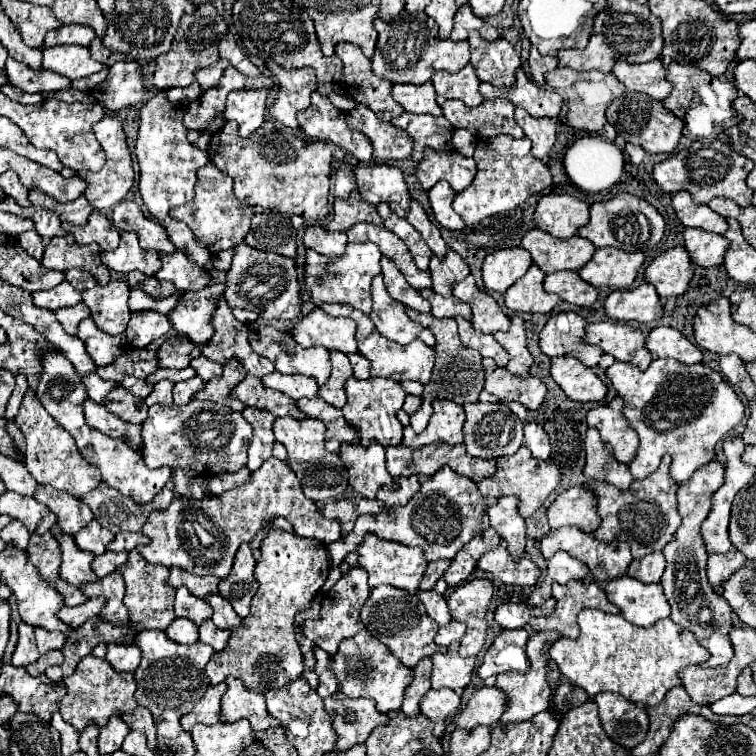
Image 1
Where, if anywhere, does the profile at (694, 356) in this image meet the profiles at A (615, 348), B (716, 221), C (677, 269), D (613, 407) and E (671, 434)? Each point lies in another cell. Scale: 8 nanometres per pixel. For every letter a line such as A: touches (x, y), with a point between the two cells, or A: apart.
A: touches (648, 349)
B: apart
C: apart
D: apart
E: touches (679, 361)

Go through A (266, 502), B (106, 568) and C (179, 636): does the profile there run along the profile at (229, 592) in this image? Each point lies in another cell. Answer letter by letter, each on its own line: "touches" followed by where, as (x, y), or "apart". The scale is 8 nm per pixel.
A: touches (234, 558)
B: apart
C: apart

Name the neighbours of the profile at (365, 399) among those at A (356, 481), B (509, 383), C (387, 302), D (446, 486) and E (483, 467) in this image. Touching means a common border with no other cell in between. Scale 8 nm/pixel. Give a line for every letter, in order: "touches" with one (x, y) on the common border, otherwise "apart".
A: touches (371, 441)
B: apart
C: apart
D: apart
E: touches (393, 445)

